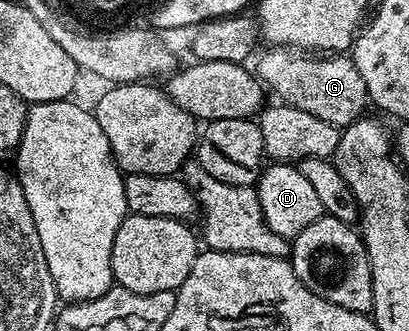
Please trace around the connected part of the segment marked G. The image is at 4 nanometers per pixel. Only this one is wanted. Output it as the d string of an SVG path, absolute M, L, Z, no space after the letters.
M270 47L258 61L256 76L267 90L275 93L277 100L284 105L291 105L300 111L308 111L308 115L316 115L316 119L324 119L324 123L345 127L353 121L359 121L367 112L368 98L364 79L360 79L360 71L356 71L353 60L346 55L311 55L289 47Z

